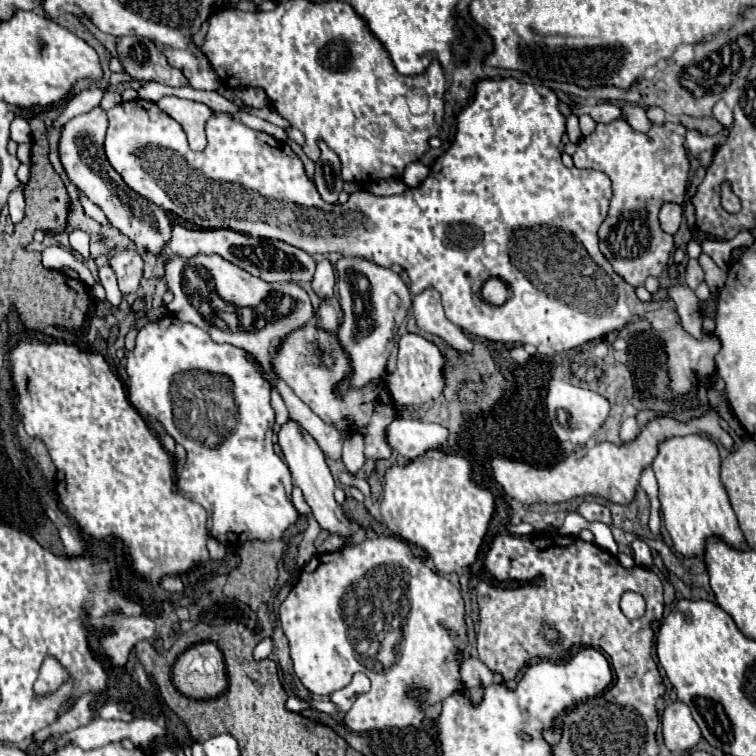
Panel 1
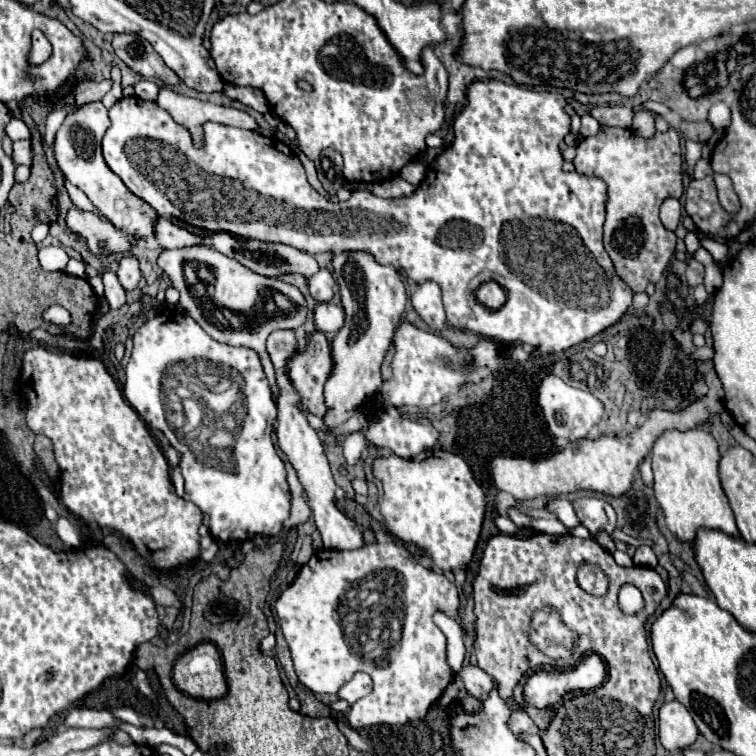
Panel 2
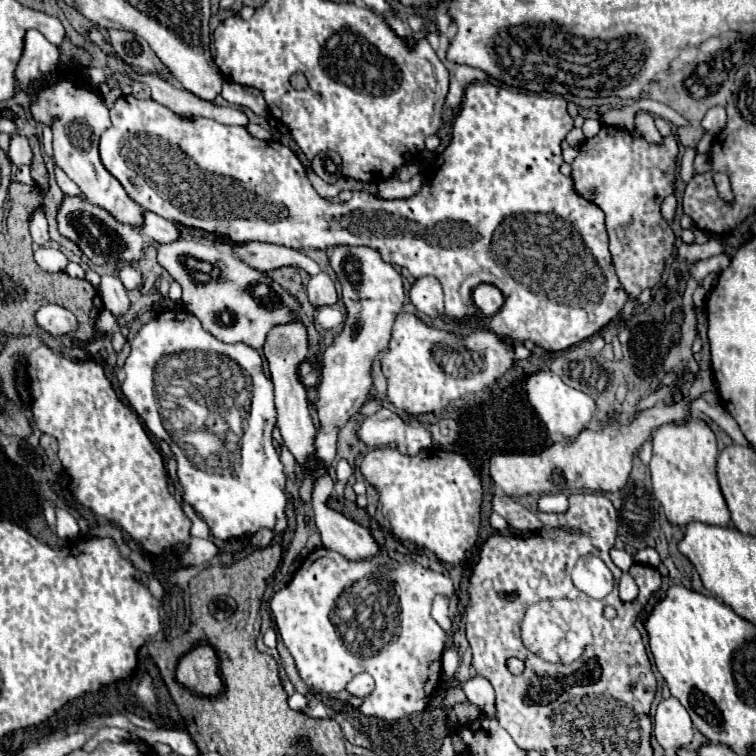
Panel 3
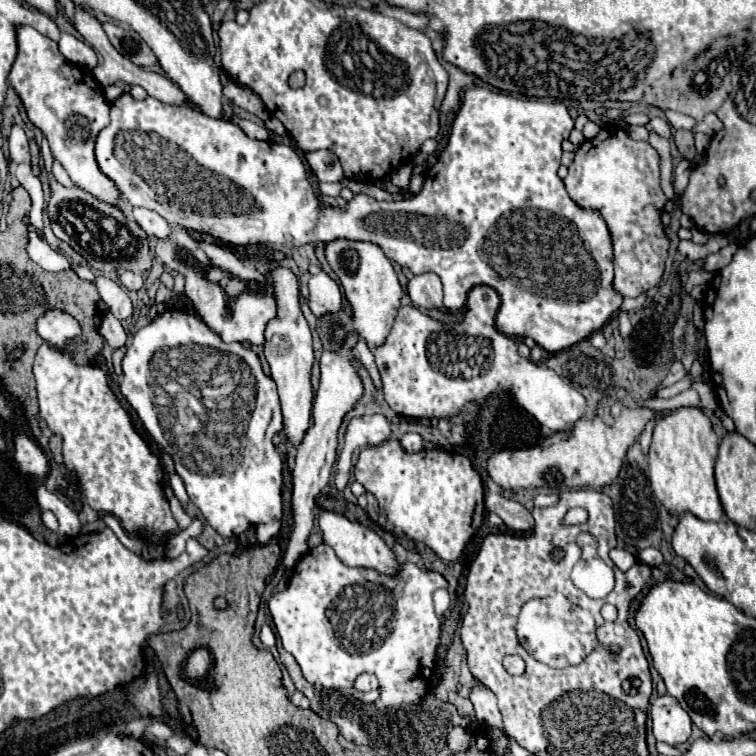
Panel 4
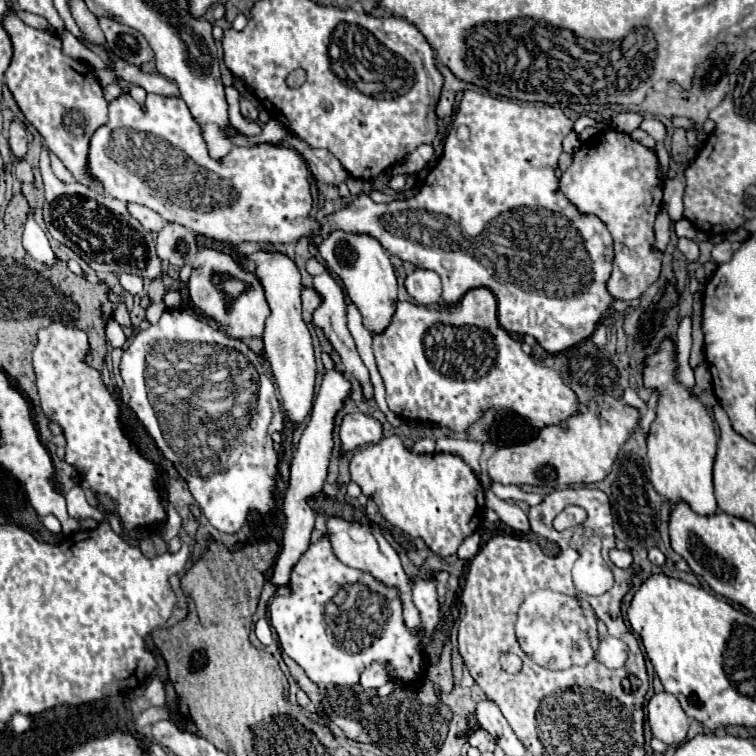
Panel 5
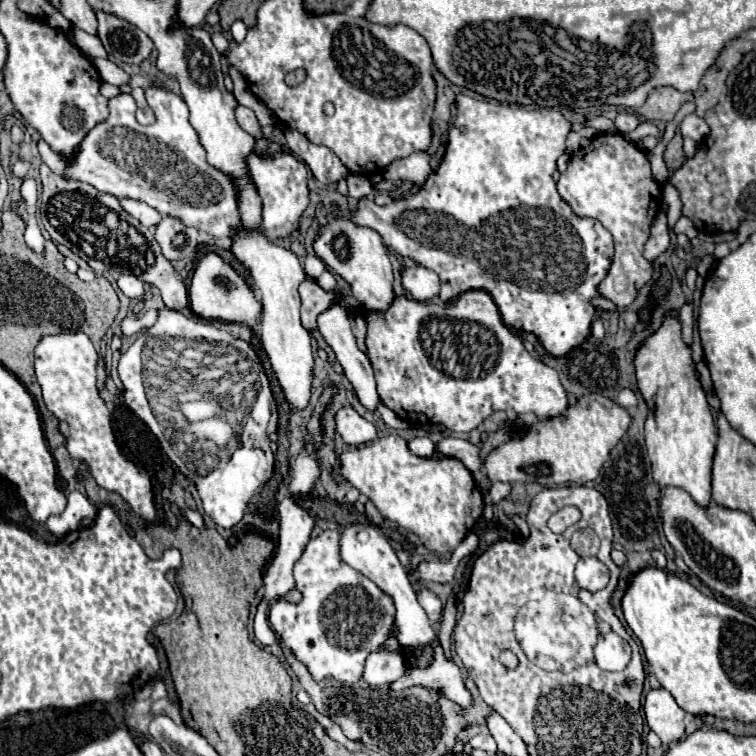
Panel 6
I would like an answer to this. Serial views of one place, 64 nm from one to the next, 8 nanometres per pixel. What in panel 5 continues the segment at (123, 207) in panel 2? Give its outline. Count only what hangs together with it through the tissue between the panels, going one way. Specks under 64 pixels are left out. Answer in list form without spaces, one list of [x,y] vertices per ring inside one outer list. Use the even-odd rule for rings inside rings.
[[[8,10],[4,14],[2,26],[12,40],[12,50],[14,50],[12,62],[6,70],[6,86],[10,88],[10,92],[16,100],[16,104],[20,106],[24,118],[42,134],[46,146],[64,162],[64,166],[74,174],[74,178],[78,182],[94,186],[96,182],[92,180],[92,176],[88,176],[88,172],[84,172],[84,160],[86,160],[86,154],[88,154],[88,140],[90,140],[90,136],[96,128],[100,128],[102,124],[108,122],[108,102],[102,96],[102,86],[96,78],[94,68],[80,62],[80,60],[66,56],[62,52],[62,40],[58,36],[54,36],[52,32],[38,30],[38,28],[24,24],[16,16],[16,12],[12,12],[12,10]]]

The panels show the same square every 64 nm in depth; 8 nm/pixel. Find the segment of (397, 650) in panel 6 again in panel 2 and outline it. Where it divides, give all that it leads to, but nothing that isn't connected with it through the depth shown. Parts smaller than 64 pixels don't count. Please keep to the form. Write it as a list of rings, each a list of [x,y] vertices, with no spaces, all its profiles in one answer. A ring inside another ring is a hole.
[[[356,672],[356,676],[354,676],[348,684],[344,684],[344,686],[340,688],[338,698],[344,698],[346,702],[354,704],[356,700],[364,698],[370,690],[372,690],[372,680],[370,680],[370,676],[364,674],[364,672]]]

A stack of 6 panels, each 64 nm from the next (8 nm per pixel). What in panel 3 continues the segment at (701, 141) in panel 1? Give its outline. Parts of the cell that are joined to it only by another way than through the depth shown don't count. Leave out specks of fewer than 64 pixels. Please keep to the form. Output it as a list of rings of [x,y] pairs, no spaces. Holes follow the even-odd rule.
[[[686,148],[682,160],[680,160],[680,178],[682,182],[690,182],[690,178],[694,176],[694,156],[696,156],[696,150],[694,148]]]

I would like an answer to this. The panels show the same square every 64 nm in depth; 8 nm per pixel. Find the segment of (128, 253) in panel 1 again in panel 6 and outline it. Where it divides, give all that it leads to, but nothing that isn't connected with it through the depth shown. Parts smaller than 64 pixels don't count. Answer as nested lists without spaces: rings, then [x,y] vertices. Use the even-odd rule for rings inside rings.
[[[120,276],[118,288],[132,300],[142,298],[142,294],[144,294],[144,282],[140,282],[136,276]]]

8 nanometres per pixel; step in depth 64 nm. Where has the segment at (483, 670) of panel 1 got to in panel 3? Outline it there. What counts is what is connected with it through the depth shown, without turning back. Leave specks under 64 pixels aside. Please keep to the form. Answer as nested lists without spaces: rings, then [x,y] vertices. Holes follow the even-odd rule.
[[[474,676],[470,678],[466,684],[462,684],[468,700],[480,710],[482,716],[486,716],[488,720],[494,720],[496,718],[496,694],[494,694],[494,688],[488,684],[488,680],[480,678],[480,676]]]

